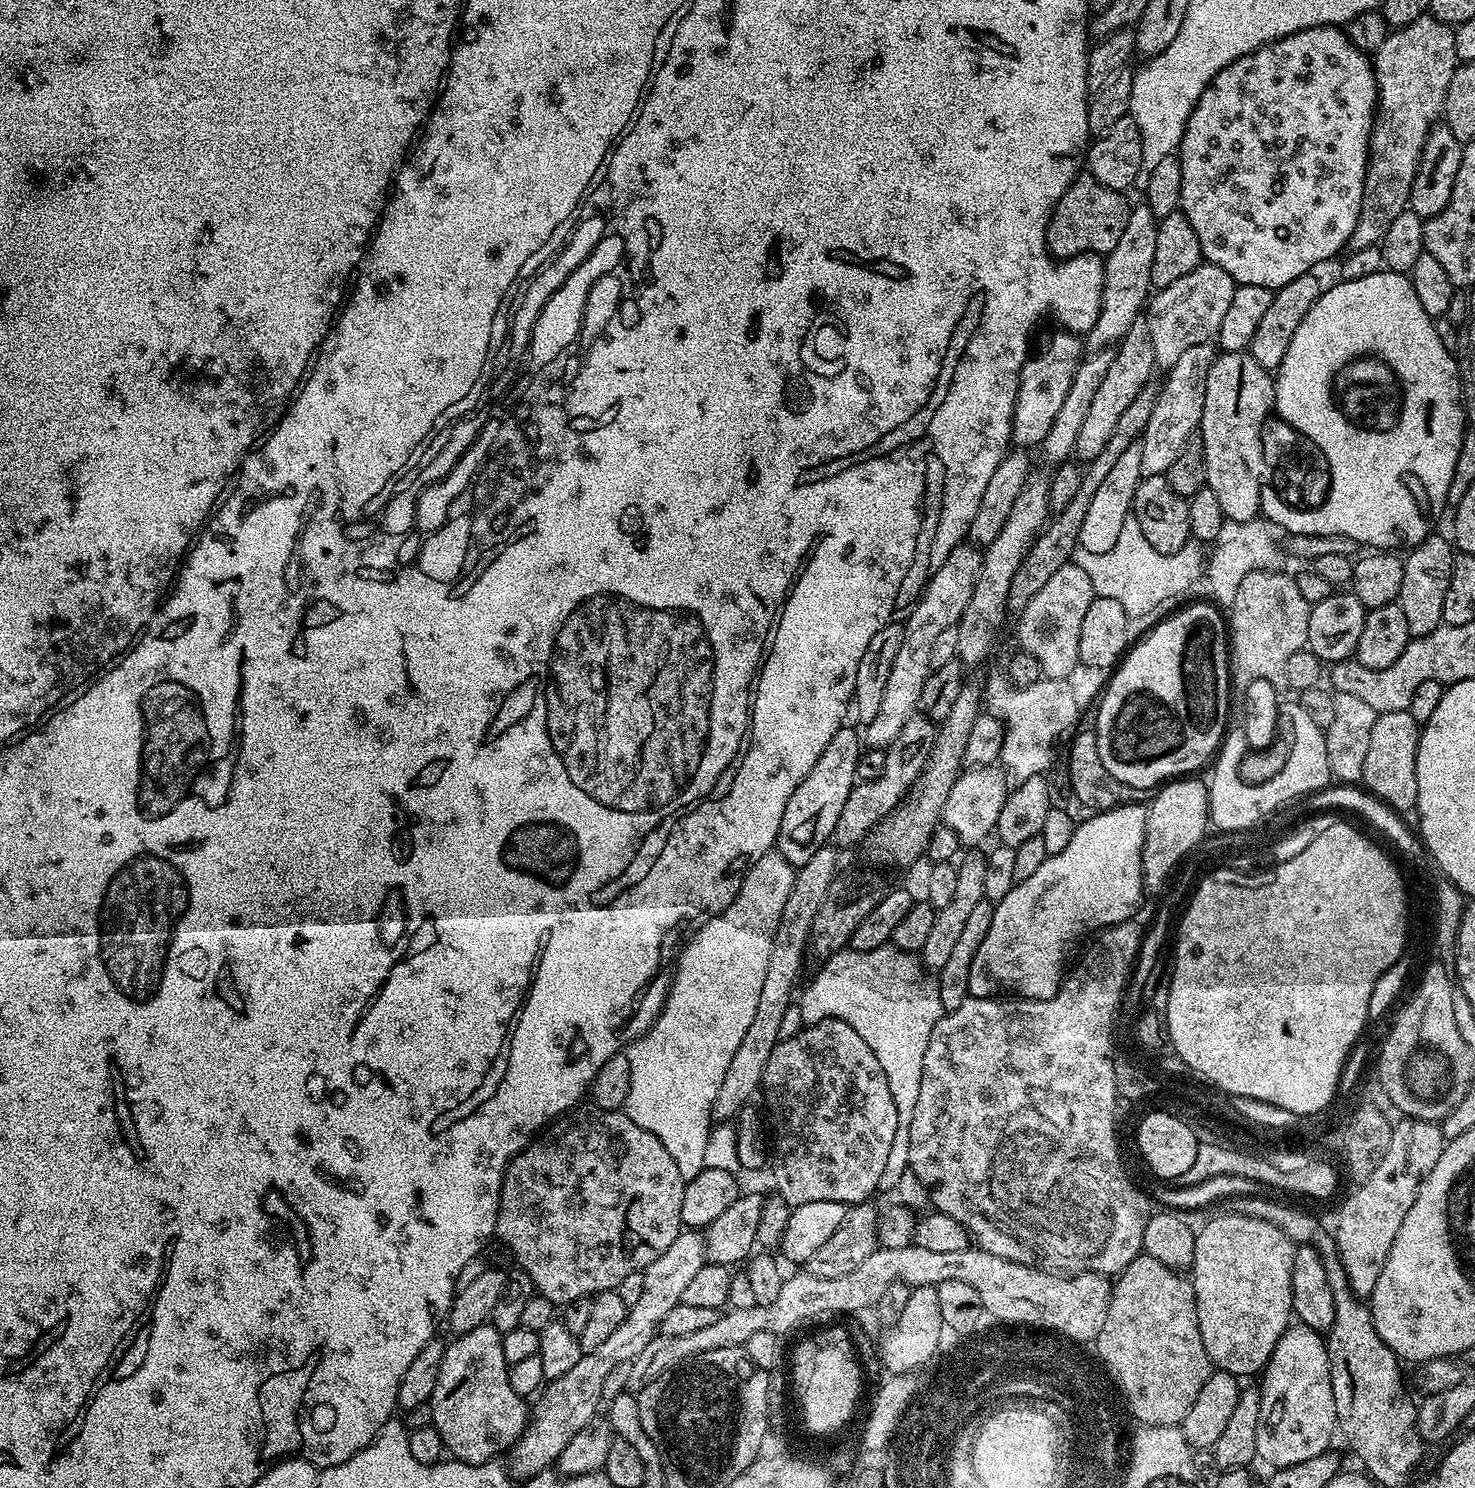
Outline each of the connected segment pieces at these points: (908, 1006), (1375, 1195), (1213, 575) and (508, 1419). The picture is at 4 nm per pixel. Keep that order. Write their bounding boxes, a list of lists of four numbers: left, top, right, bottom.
[[798,944,944,1192],[1336,1118,1446,1297],[1206,516,1310,610],[430,1323,530,1464]]

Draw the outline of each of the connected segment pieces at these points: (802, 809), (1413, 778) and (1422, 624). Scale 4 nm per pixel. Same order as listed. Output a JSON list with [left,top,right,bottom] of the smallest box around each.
[[774,726,862,866],[1362,712,1422,814],[1398,534,1456,637]]

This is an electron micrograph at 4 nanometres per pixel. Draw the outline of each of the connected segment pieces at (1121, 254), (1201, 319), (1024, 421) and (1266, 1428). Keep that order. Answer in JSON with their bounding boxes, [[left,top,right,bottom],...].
[[1086,206,1158,353],[1146,262,1236,370],[1011,331,1086,450],[1256,1322,1338,1469]]

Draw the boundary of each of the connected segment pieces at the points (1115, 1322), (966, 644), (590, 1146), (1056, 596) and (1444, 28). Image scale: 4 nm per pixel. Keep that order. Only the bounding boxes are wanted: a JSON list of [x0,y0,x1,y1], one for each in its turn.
[[1094,1255,1214,1422],[956,479,1050,665],[495,1106,685,1306],[1016,562,1093,678],[1348,14,1457,251]]

